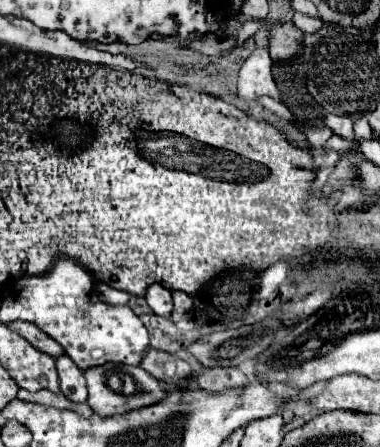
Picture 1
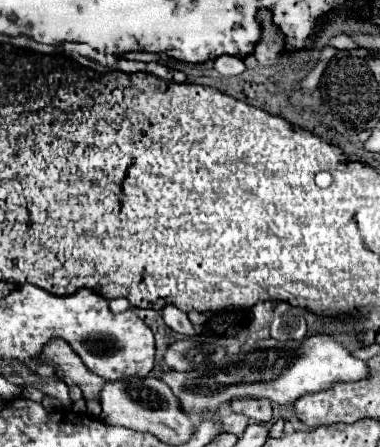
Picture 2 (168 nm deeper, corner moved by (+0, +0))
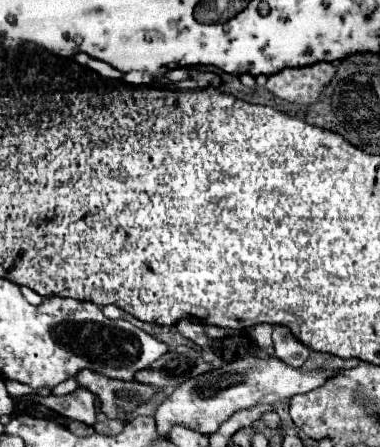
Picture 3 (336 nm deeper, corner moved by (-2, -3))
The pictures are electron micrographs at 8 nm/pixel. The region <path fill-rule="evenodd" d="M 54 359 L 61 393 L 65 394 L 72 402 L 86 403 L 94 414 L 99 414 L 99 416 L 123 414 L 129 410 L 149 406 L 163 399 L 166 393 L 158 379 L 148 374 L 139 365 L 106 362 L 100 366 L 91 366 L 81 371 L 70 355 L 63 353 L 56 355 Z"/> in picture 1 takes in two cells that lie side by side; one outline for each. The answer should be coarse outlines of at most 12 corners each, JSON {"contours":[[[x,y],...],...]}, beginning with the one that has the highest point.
{"contours":[[[54,357],[60,391],[75,403],[86,403],[88,390],[72,357]],[[106,362],[82,370],[99,416],[164,398],[143,368]]]}

